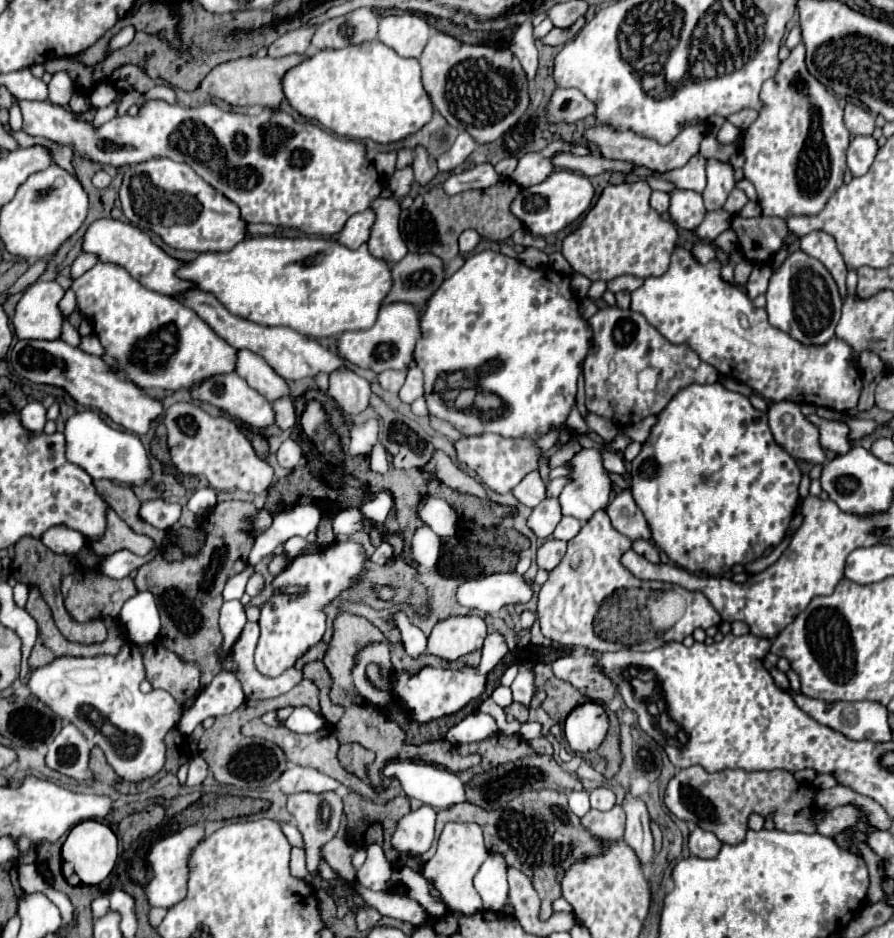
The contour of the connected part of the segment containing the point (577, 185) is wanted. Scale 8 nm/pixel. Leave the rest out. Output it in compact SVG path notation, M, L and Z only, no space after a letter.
M556 169L548 175L546 181L520 189L520 193L514 197L510 205L510 211L524 223L524 227L532 235L546 237L546 235L562 231L566 225L570 225L582 213L586 213L590 209L592 195L594 195L594 187L590 185L586 175L566 171L566 169Z

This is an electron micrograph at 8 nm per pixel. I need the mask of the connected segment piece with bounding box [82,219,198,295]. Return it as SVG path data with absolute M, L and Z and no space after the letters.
M116 219L94 221L84 235L82 249L86 253L96 253L100 257L100 261L122 265L144 287L158 291L162 295L184 295L186 291L198 287L194 281L186 281L176 275L178 269L186 265L186 261L170 257L164 249L160 249L154 243L154 239L146 231L142 231L140 227L136 227L132 223L124 223L124 221L116 221Z

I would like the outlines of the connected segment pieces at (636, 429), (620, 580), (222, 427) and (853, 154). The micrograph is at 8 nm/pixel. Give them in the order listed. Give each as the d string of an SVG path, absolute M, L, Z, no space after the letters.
M646 417L644 421L640 421L638 425L632 425L632 427L626 427L624 431L628 433L628 437L632 437L634 441L638 441L638 443L644 443L648 437L650 437L650 431L652 431L652 427L656 425L656 421L658 421L658 417Z
M606 511L594 513L594 517L582 525L580 533L568 541L568 551L560 565L550 571L548 581L542 585L538 595L538 621L542 627L542 633L552 639L553 642L565 646L582 646L592 649L593 652L619 651L620 643L602 641L594 633L594 615L598 611L598 605L606 595L610 595L618 587L630 587L640 585L642 581L634 577L622 563L622 555L632 549L632 541L618 533L606 515Z
M174 403L166 409L162 423L168 431L172 461L180 473L204 475L216 491L242 489L260 495L274 485L272 465L256 455L252 443L240 433L234 421L226 417L212 417L194 403Z
M872 135L854 137L848 147L848 169L852 169L852 175L866 173L874 161L876 153L878 153L878 143Z

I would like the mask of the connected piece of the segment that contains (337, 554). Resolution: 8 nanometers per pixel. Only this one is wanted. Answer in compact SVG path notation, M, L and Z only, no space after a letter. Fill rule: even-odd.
M334 541L332 545L328 545L324 551L316 551L316 553L302 553L298 557L294 557L288 567L274 577L272 587L276 589L276 593L260 607L260 639L258 639L258 647L256 647L256 669L266 675L266 677L278 677L282 675L286 669L290 669L310 647L314 647L316 643L322 641L324 633L326 633L326 607L338 599L344 591L356 587L362 583L366 573L364 567L366 561L366 551L360 543L354 541ZM288 587L298 587L298 593L286 593L284 589Z

